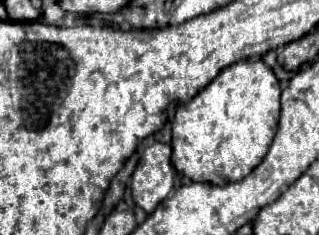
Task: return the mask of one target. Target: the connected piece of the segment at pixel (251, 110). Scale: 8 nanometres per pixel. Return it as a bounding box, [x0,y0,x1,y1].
[174,59,280,183]

